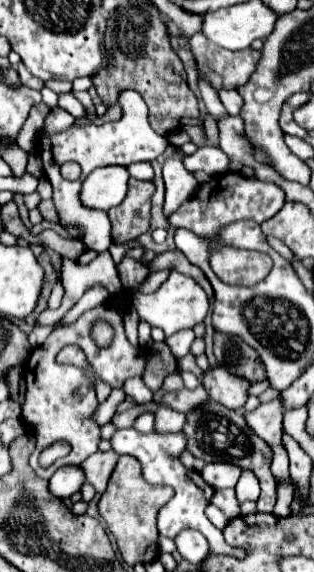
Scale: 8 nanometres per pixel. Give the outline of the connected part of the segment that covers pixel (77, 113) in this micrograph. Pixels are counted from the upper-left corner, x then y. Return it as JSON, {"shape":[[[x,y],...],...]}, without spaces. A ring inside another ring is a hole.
{"shape":[[[68,92],[68,94],[60,94],[60,100],[58,100],[58,106],[68,110],[74,118],[88,118],[88,112],[86,108]]]}

